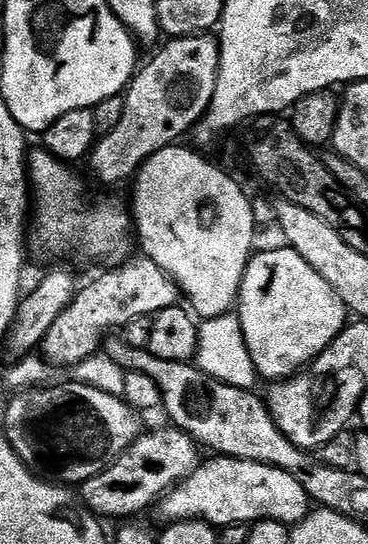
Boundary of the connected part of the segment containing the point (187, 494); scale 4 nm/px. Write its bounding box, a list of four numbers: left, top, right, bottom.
[158,454,310,526]

